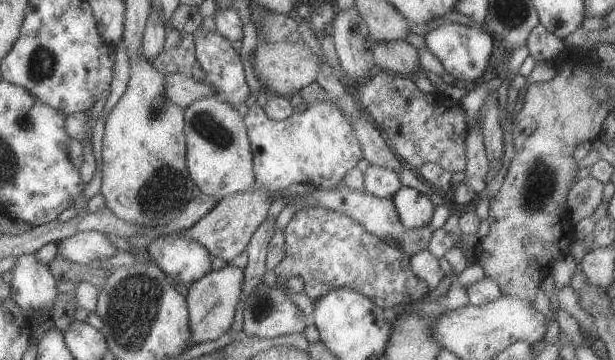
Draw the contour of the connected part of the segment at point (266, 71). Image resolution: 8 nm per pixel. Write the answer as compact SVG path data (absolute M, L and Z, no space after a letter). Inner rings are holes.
M301 39L297 42L259 42L253 51L255 74L263 89L269 94L290 97L299 93L303 87L316 81L318 75L318 57Z

